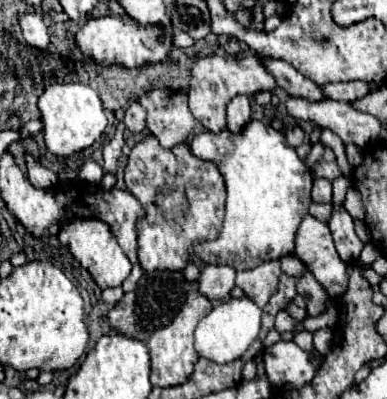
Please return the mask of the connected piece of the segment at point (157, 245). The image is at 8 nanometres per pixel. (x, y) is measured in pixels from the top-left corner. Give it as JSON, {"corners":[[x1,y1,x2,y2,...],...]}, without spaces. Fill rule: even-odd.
{"corners":[[154,135,144,137,140,143,136,143,136,147,128,157,128,163,124,167,124,183,128,191,140,201,146,213,136,225,136,231,138,231,138,261,148,273,156,269,182,271,188,265,190,249,194,245,218,237,224,221,224,201,226,201,224,177,220,175,218,167,212,161,194,157,186,143,176,145,172,149,164,149],[168,187,178,187,184,189,186,193,190,209,182,223,174,223,172,219,164,217,164,213,160,213,158,207,154,205,156,191]]}

